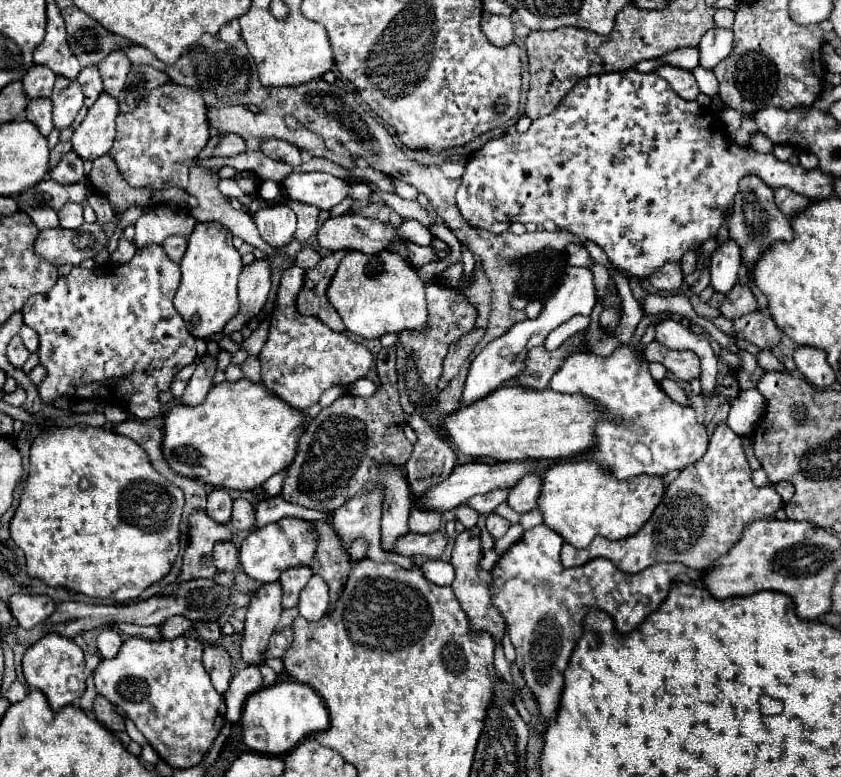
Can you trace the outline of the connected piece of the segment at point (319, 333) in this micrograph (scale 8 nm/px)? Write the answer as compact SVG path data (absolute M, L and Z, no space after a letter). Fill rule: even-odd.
M297 265L281 273L275 307L271 313L269 339L259 353L263 385L279 395L287 405L301 413L307 413L319 397L333 385L349 387L357 379L363 379L373 363L373 355L361 343L349 339L345 333L331 331L323 321L313 315L301 315L297 311L297 295L305 283L305 271Z

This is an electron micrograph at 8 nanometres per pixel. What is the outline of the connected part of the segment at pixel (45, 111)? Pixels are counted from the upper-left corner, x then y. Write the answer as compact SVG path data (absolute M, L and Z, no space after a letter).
M29 99L25 109L25 119L37 125L37 129L47 137L53 131L53 119L51 119L51 99Z

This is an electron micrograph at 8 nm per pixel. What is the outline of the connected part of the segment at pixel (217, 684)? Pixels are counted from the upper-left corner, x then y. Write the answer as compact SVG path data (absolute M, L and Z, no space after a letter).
M207 645L203 653L203 667L207 667L207 673L211 677L211 683L219 695L223 695L229 689L231 681L231 657L223 647Z

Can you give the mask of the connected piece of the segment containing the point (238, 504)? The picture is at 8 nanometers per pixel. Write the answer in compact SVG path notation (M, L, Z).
M235 499L233 501L231 525L235 529L255 529L255 511L247 499Z

